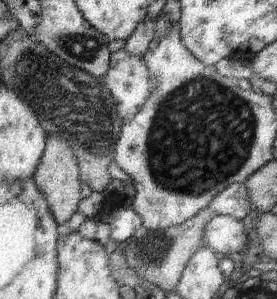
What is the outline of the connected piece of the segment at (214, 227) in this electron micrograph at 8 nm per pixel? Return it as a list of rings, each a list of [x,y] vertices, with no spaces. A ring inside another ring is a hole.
[[[218,215],[207,224],[206,246],[213,248],[218,254],[233,254],[244,250],[248,244],[248,236],[244,235],[244,222],[233,216]]]

